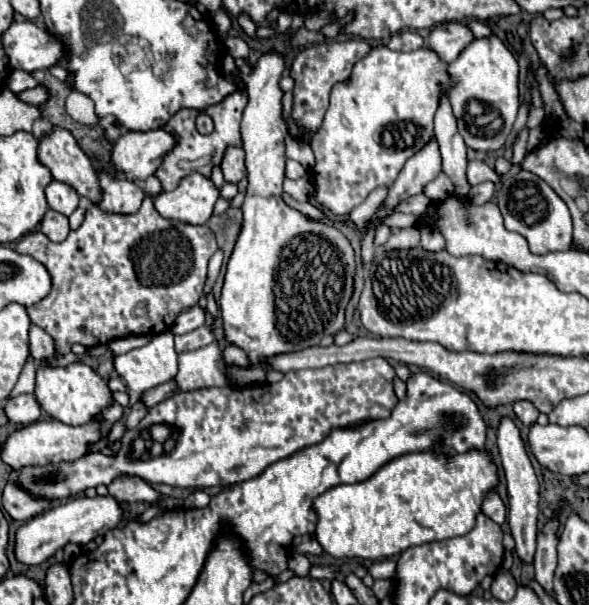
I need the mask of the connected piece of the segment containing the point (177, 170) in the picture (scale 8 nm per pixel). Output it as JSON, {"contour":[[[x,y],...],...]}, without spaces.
{"contour":[[[236,90],[230,96],[226,96],[226,100],[222,100],[220,104],[214,104],[208,108],[208,116],[214,120],[214,132],[212,134],[200,134],[196,130],[196,116],[198,112],[194,110],[182,110],[178,114],[174,114],[166,124],[164,130],[170,132],[176,140],[176,146],[164,156],[160,168],[154,172],[154,176],[160,180],[162,190],[174,190],[182,178],[186,178],[192,172],[198,172],[206,178],[210,178],[212,168],[220,166],[224,152],[228,146],[242,146],[242,138],[240,138],[240,120],[242,120],[242,112],[248,104],[248,92],[246,90]]]}

